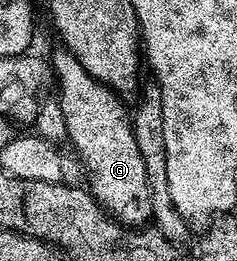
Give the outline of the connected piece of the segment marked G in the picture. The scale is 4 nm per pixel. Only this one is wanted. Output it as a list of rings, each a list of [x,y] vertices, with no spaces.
[[[60,49],[54,55],[54,67],[52,63],[52,71],[58,74],[58,92],[56,92],[56,98],[60,105],[60,113],[64,113],[64,125],[66,126],[66,139],[68,143],[74,146],[73,152],[77,155],[81,165],[88,172],[88,179],[90,175],[90,183],[88,182],[88,190],[93,195],[96,202],[102,204],[102,208],[107,211],[113,219],[117,219],[120,223],[125,223],[126,226],[135,229],[141,228],[143,225],[151,222],[152,213],[152,193],[149,192],[147,171],[144,169],[144,157],[140,157],[140,145],[136,145],[136,137],[134,136],[134,124],[132,122],[131,112],[126,111],[123,96],[119,95],[117,91],[113,91],[108,85],[104,85],[92,77],[92,73],[88,73],[88,69],[84,69],[84,65],[76,59],[76,57],[67,49]]]

